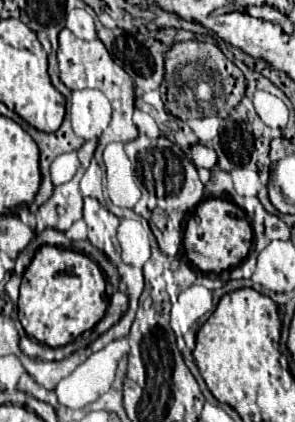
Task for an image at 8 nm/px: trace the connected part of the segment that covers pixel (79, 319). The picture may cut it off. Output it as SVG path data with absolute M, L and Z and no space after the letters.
M45 246L37 250L37 256L23 274L21 294L19 294L19 322L25 332L37 342L59 348L73 342L105 316L107 296L105 296L105 276L101 268L85 254Z

